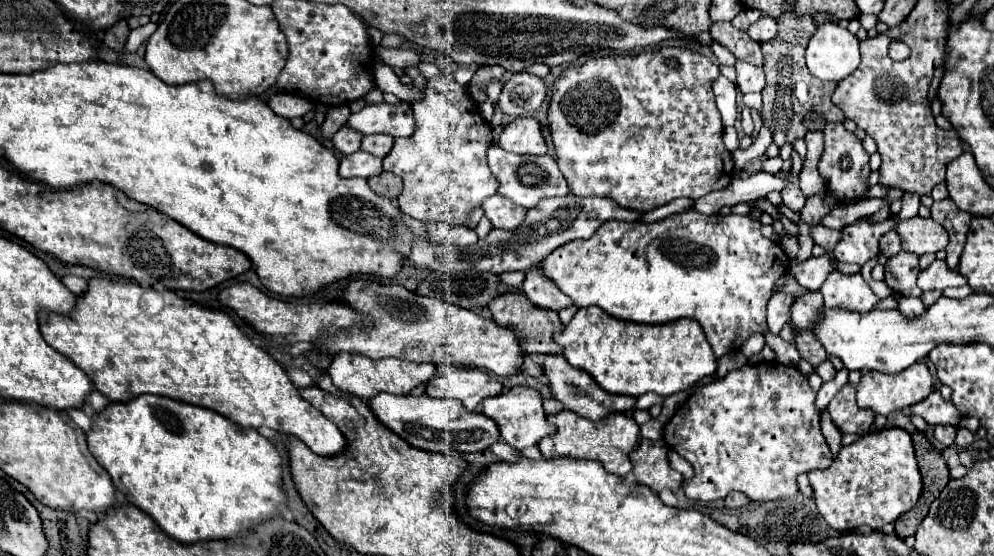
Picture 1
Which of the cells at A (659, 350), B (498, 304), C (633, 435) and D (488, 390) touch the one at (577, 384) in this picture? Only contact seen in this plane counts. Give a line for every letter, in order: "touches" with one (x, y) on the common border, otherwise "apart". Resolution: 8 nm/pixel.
A: touches (594, 379)
B: touches (553, 354)
C: touches (593, 419)
D: apart

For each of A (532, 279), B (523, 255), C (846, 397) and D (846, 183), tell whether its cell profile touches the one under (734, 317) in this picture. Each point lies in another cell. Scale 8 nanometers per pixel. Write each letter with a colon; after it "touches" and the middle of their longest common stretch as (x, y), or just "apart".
A: touches (556, 284)
B: touches (587, 238)
C: apart
D: apart

